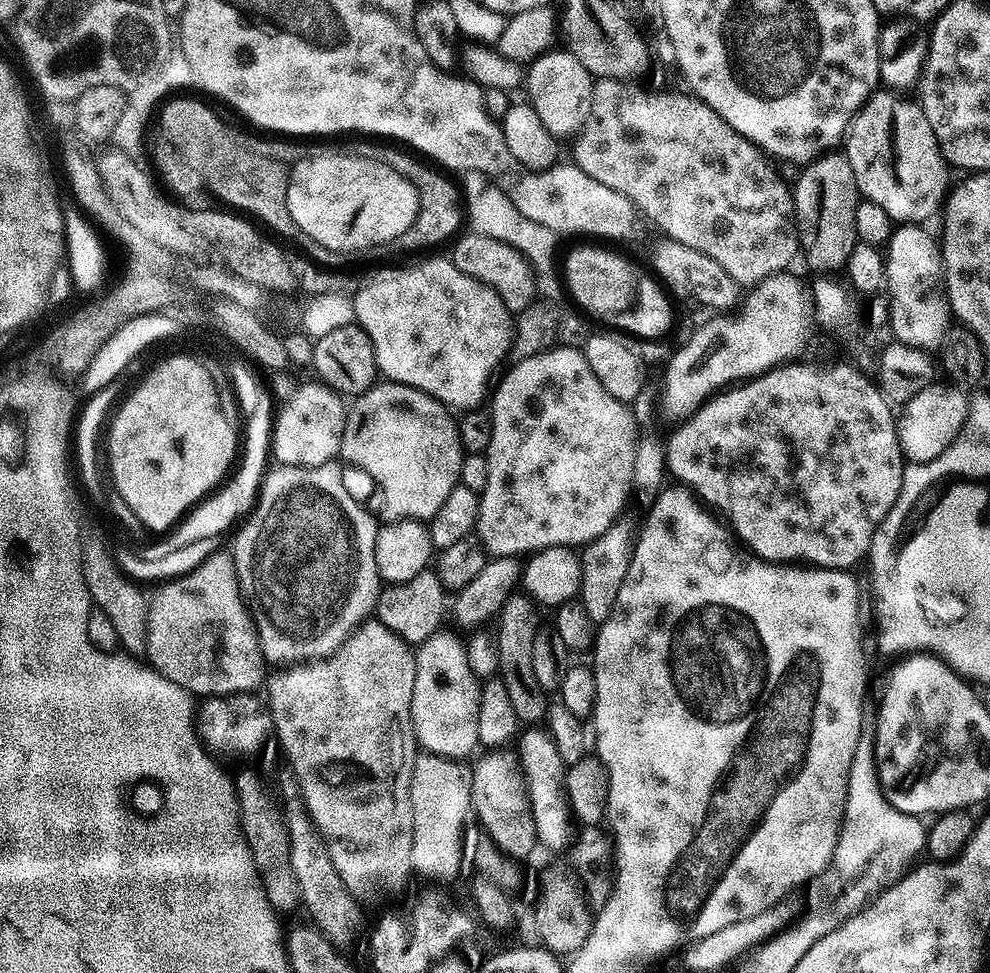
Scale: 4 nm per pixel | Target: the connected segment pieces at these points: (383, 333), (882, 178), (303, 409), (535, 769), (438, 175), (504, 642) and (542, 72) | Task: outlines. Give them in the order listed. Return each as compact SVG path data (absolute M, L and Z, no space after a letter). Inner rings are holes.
M451 259L424 260L409 268L384 268L374 273L372 280L366 281L351 301L355 323L366 330L374 346L376 367L381 377L394 384L422 390L452 410L476 410L483 405L480 404L483 400L485 403L488 379L504 356L506 360L511 353L514 331L513 313L490 286L462 274Z
M896 90L873 92L849 124L842 151L850 162L850 170L854 170L861 197L870 202L878 202L878 206L882 206L882 210L886 210L894 222L915 224L928 222L924 220L941 211L950 191L950 165L941 154L938 138L934 130L930 130L930 122L926 122L926 114L920 109L919 103L915 99L907 100L904 96L907 95Z
M322 382L315 383L301 383L298 394L292 401L284 404L275 413L271 455L277 465L317 468L337 459L344 433L346 404L340 393Z
M528 726L519 733L518 743L514 751L520 762L520 770L524 773L524 781L528 787L530 806L534 814L536 839L548 848L567 849L574 839L573 816L564 795L564 773L566 766L562 762L562 754L558 754L558 746L554 746L552 736L540 726Z
M392 146L388 156L386 155L386 163L390 166L390 170L398 170L398 174L402 174L402 178L411 180L416 185L416 193L420 203L420 208L416 212L416 223L411 224L406 230L406 234L402 234L398 241L399 247L409 248L412 252L420 252L423 248L432 248L435 244L442 243L443 240L449 239L448 241L451 241L461 231L460 216L462 220L461 189L456 184L455 186L452 185L444 177L447 175L443 171L437 170L427 163L424 163L424 165L419 164L419 162L424 163L417 159L411 151L405 150L400 146ZM427 166L433 169L427 168Z
M510 602L510 606L506 606L506 614L498 614L504 619L502 630L494 630L500 667L498 679L506 686L514 714L520 722L540 722L548 715L549 693L538 686L538 678L534 675L534 638L542 631L540 613L541 609L530 606L530 602Z
M549 50L527 65L526 91L528 90L528 96L526 100L538 114L538 118L542 118L542 124L546 126L546 130L550 130L552 136L563 138L563 136L570 135L571 137L579 133L586 123L584 112L580 112L580 108L584 108L584 100L588 100L588 86L594 82L594 77L567 50L556 51ZM556 104L564 104L568 112L564 112L564 116L556 116L556 112L552 112Z

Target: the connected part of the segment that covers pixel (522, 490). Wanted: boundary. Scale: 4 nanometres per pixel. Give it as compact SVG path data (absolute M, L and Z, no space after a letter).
M553 346L542 354L534 354L534 358L515 361L513 368L500 380L500 385L495 388L490 396L492 408L490 407L490 419L492 422L492 433L488 443L487 457L490 466L490 478L486 478L486 490L480 493L480 513L476 519L475 531L485 549L492 556L514 556L523 557L525 554L540 552L543 548L554 546L583 546L591 540L598 539L606 534L612 524L621 519L620 511L624 503L633 495L634 462L636 447L638 443L638 423L629 405L623 404L618 398L607 392L602 387L602 382L594 378L594 370L590 370L590 362L586 362L583 351L578 348L566 348Z

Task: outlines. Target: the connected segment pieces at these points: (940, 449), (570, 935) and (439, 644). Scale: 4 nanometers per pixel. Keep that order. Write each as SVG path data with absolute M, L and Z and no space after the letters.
M934 382L926 390L914 394L899 413L896 433L905 461L913 464L929 464L959 439L968 423L970 400L961 389L951 383Z
M560 860L546 865L540 872L540 893L536 896L536 909L532 912L532 920L536 923L537 934L540 935L539 943L544 948L553 954L571 954L586 942L594 918L580 890L575 870L571 864Z
M447 630L435 632L430 638L426 638L426 642L422 642L415 649L416 654L416 673L414 674L414 694L412 695L412 728L416 732L416 743L425 753L434 756L444 756L447 760L463 761L463 756L468 756L472 751L477 751L480 739L478 738L478 706L480 705L481 681L477 680L476 675L470 670L470 662L468 661L468 649L465 643L461 642Z

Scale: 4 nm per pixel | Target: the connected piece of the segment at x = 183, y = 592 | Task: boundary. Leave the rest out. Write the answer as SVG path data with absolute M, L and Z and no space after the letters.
M219 550L210 554L205 561L203 561L192 572L188 572L182 576L177 576L176 579L169 579L167 582L161 583L160 588L156 592L156 597L151 597L148 606L148 651L146 653L147 661L151 664L161 676L166 677L170 682L174 682L178 686L182 686L191 692L193 697L207 698L209 696L237 696L240 692L249 694L257 691L256 687L263 685L266 680L266 661L262 650L260 649L260 639L256 633L255 626L252 625L252 616L248 613L248 606L244 595L240 592L240 583L236 577L236 567L232 561L232 553L228 550Z

